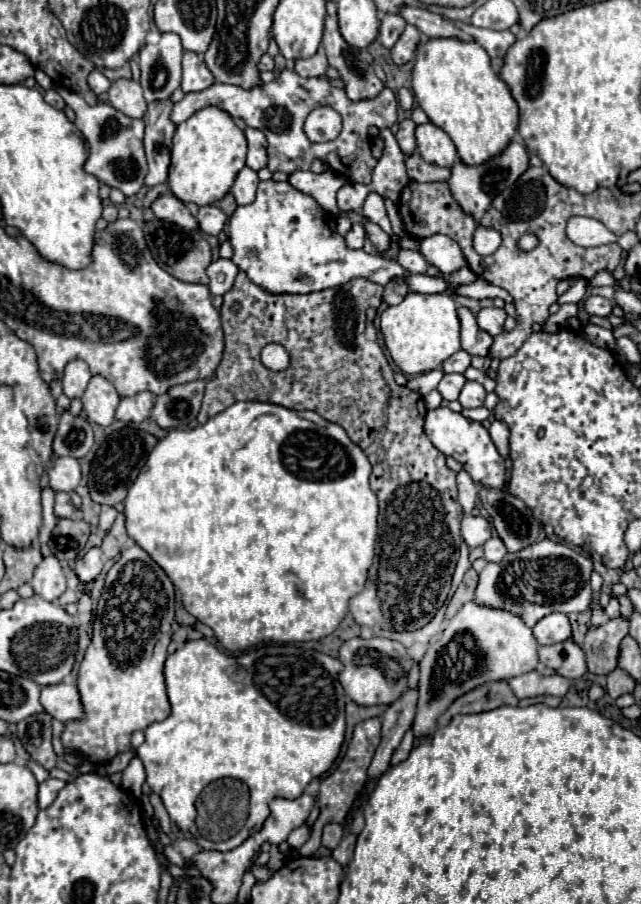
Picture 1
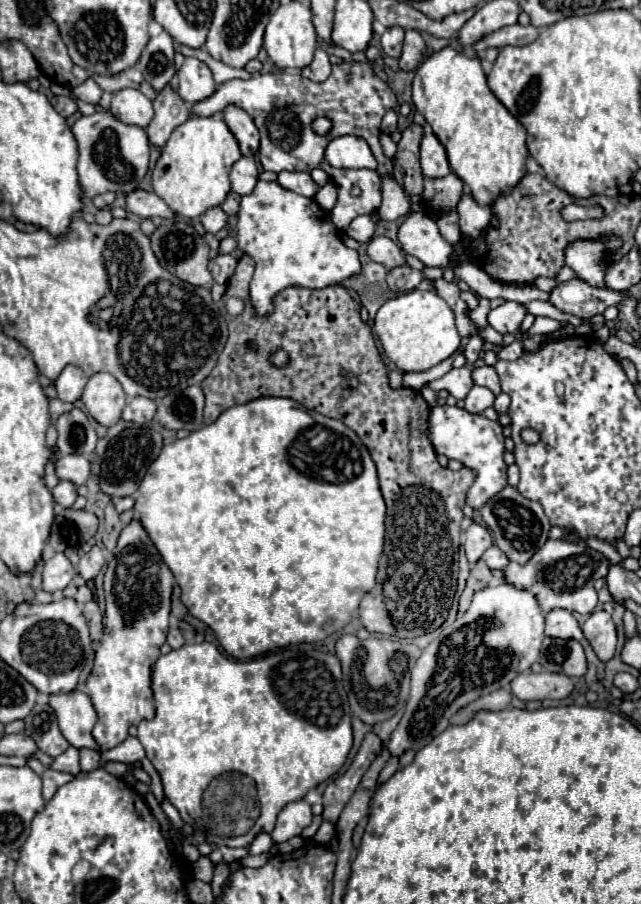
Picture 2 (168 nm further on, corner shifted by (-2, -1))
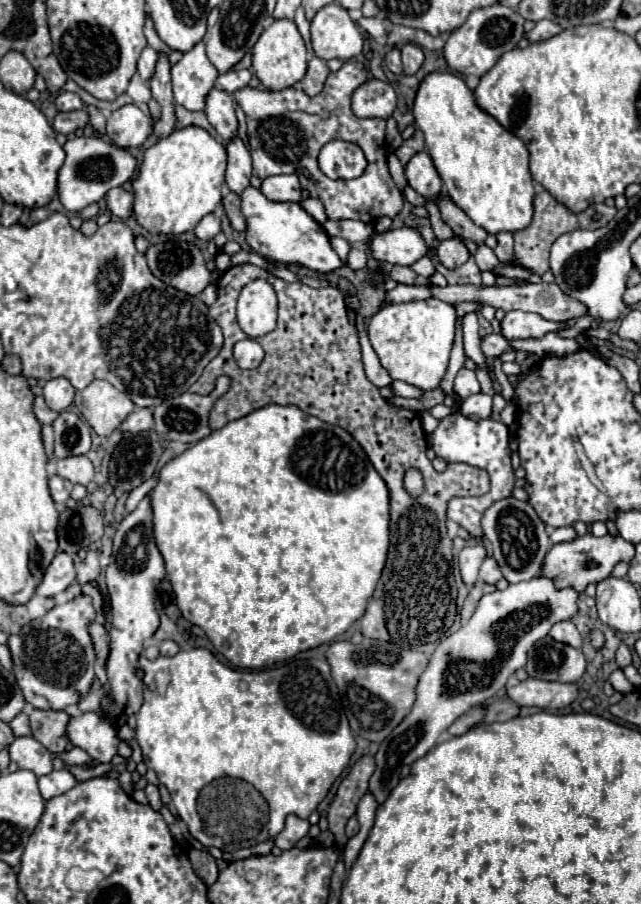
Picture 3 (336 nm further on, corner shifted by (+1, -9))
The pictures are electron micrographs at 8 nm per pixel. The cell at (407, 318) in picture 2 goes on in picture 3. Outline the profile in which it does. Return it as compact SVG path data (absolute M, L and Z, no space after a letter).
M441 299L393 303L379 309L379 313L369 321L367 333L381 365L393 379L429 391L437 389L441 377L445 375L455 341L455 319L455 307L443 303Z

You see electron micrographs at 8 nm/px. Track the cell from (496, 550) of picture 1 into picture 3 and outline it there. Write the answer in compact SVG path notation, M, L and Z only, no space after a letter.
M487 557L487 559L483 561L481 569L479 569L479 579L481 579L481 581L485 581L485 583L493 583L493 585L495 585L501 577L503 577L503 573L499 571L497 561L495 561L495 559L491 559L491 557Z

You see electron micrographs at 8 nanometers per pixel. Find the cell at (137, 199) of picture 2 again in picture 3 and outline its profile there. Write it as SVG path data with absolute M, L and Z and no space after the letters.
M123 187L111 189L107 193L107 207L111 209L113 215L117 215L121 219L129 219L129 217L133 217L133 195L129 191L125 191Z

